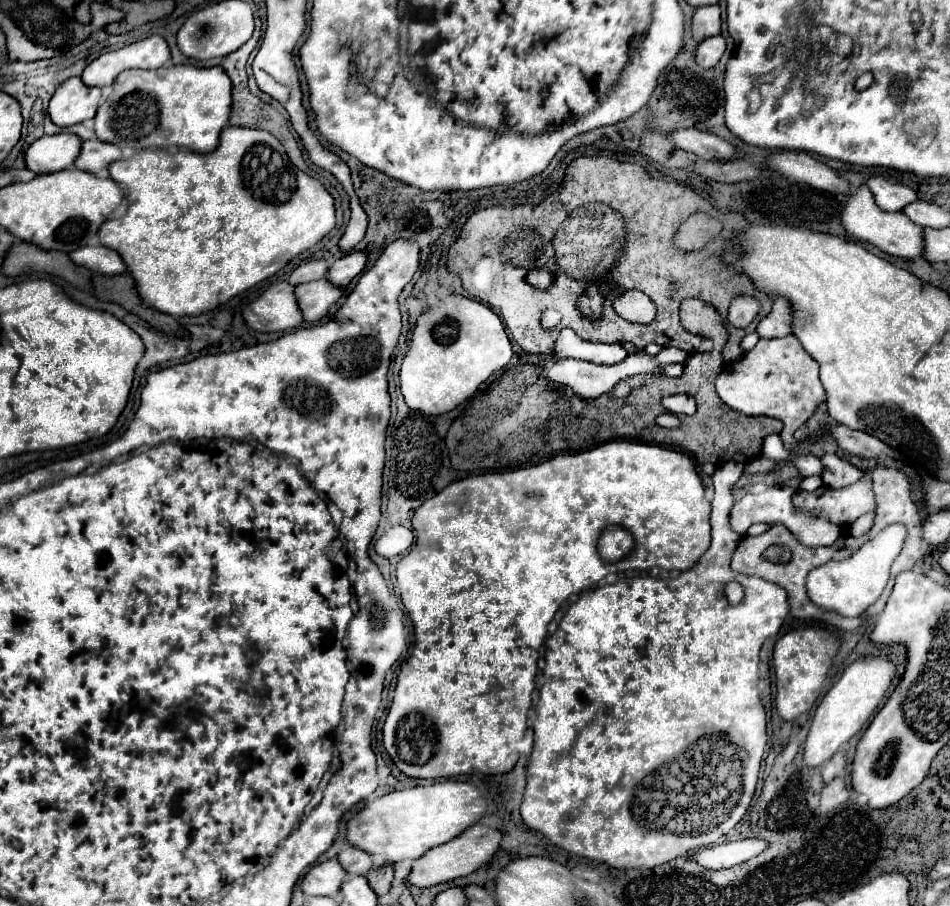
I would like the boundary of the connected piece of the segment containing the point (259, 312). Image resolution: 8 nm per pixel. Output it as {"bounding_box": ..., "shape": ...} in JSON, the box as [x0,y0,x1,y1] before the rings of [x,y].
{"bounding_box":[243,282,303,332],"shape":[[[289,282],[271,284],[243,308],[245,324],[255,332],[285,332],[301,326],[303,316]]]}

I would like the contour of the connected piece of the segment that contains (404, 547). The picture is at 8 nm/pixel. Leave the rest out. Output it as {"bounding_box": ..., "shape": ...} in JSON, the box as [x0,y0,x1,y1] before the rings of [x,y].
{"bounding_box":[375,526,413,558],"shape":[[[391,526],[385,530],[385,534],[375,542],[377,554],[385,558],[399,558],[409,550],[413,544],[413,534],[405,526]]]}

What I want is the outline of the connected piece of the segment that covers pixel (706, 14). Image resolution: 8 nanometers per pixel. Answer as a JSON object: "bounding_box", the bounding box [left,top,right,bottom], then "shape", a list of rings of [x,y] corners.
{"bounding_box":[691,6,721,42],"shape":[[[701,6],[695,10],[691,20],[691,36],[697,42],[703,42],[709,36],[717,36],[721,28],[721,10],[719,6]]]}

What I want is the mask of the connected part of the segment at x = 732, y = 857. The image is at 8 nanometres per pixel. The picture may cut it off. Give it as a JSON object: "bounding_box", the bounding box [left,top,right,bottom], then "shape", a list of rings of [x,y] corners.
{"bounding_box":[691,838,767,870],"shape":[[[747,838],[747,840],[737,840],[737,842],[727,842],[727,844],[717,844],[711,848],[701,848],[691,854],[693,860],[697,860],[701,866],[719,870],[719,868],[729,868],[735,864],[741,864],[757,854],[761,854],[767,848],[767,842],[761,838]]]}

